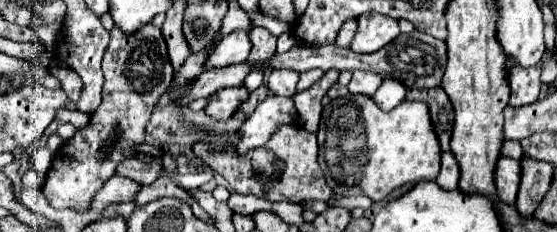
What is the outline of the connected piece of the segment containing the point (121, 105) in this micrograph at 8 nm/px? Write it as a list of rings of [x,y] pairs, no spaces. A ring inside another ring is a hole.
[[[152,23],[132,35],[124,35],[114,27],[102,59],[102,71],[104,89],[100,107],[94,111],[90,125],[76,131],[76,135],[56,151],[46,175],[42,193],[54,209],[90,209],[98,189],[102,189],[102,185],[116,173],[116,165],[124,159],[136,157],[134,147],[144,143],[144,127],[150,121],[158,99],[170,89],[174,79],[166,41],[162,31]]]

